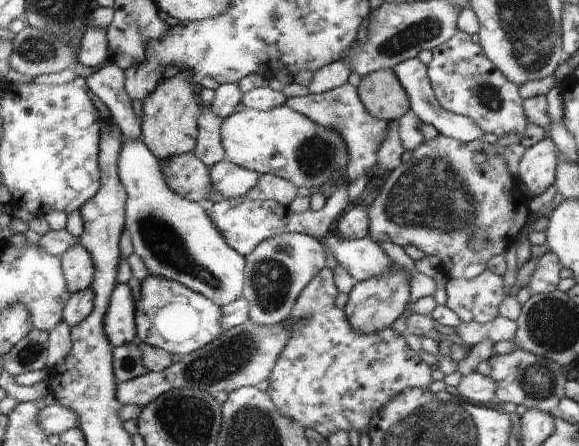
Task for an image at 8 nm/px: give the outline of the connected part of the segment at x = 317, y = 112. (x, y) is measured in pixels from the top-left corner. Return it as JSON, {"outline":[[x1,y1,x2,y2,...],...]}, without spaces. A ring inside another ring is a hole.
{"outline":[[349,82,325,93,312,92,307,96,286,98,286,106,298,114,307,116,315,124,335,128,343,134,343,140,349,152,349,162,347,162,347,172,345,172,347,184,351,184,357,176,374,173,374,156,387,136,388,122,369,115,358,97,356,88]]}

